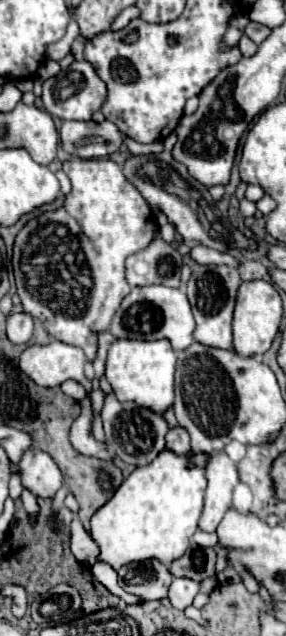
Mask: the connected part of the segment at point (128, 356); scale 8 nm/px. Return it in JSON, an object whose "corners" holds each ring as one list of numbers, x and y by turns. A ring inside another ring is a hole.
{"corners":[[118,338,110,344,106,356,106,378,120,402,138,402,158,414,164,414,174,400,174,368,176,368,176,352,172,350,168,340,130,340]]}

